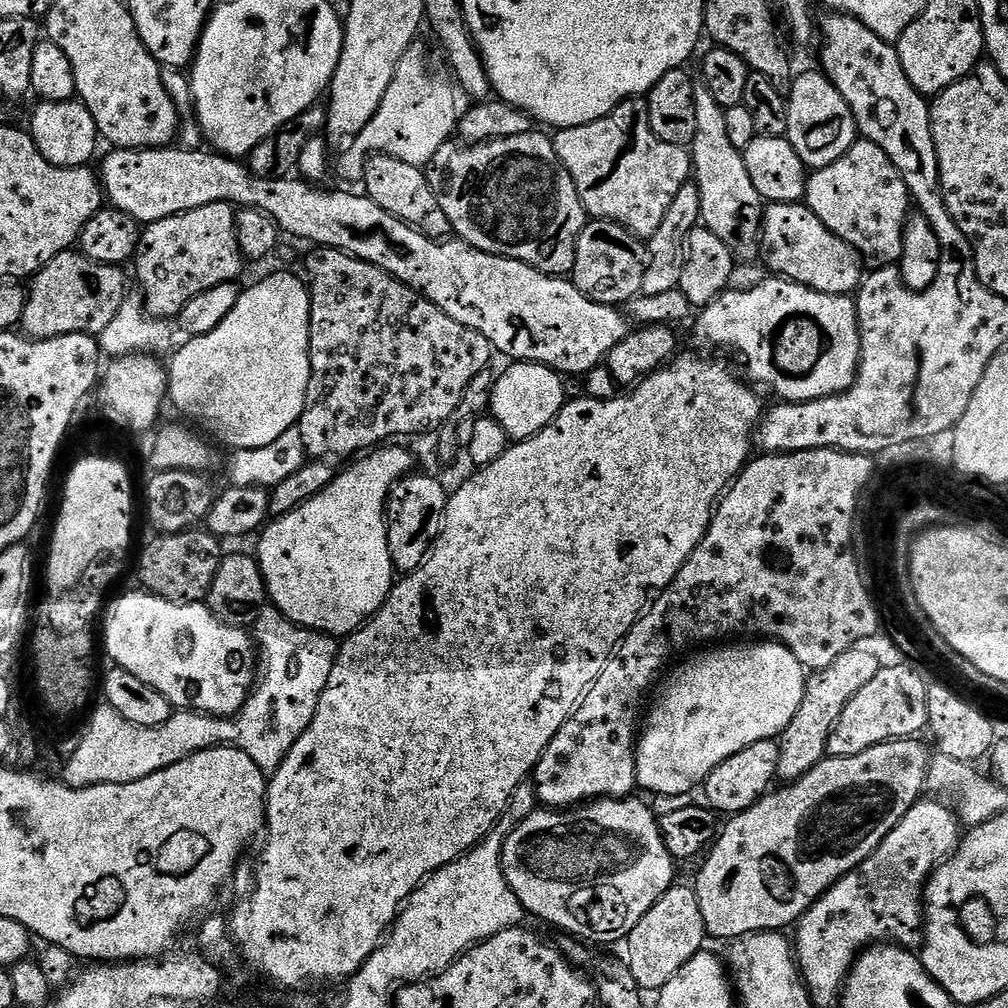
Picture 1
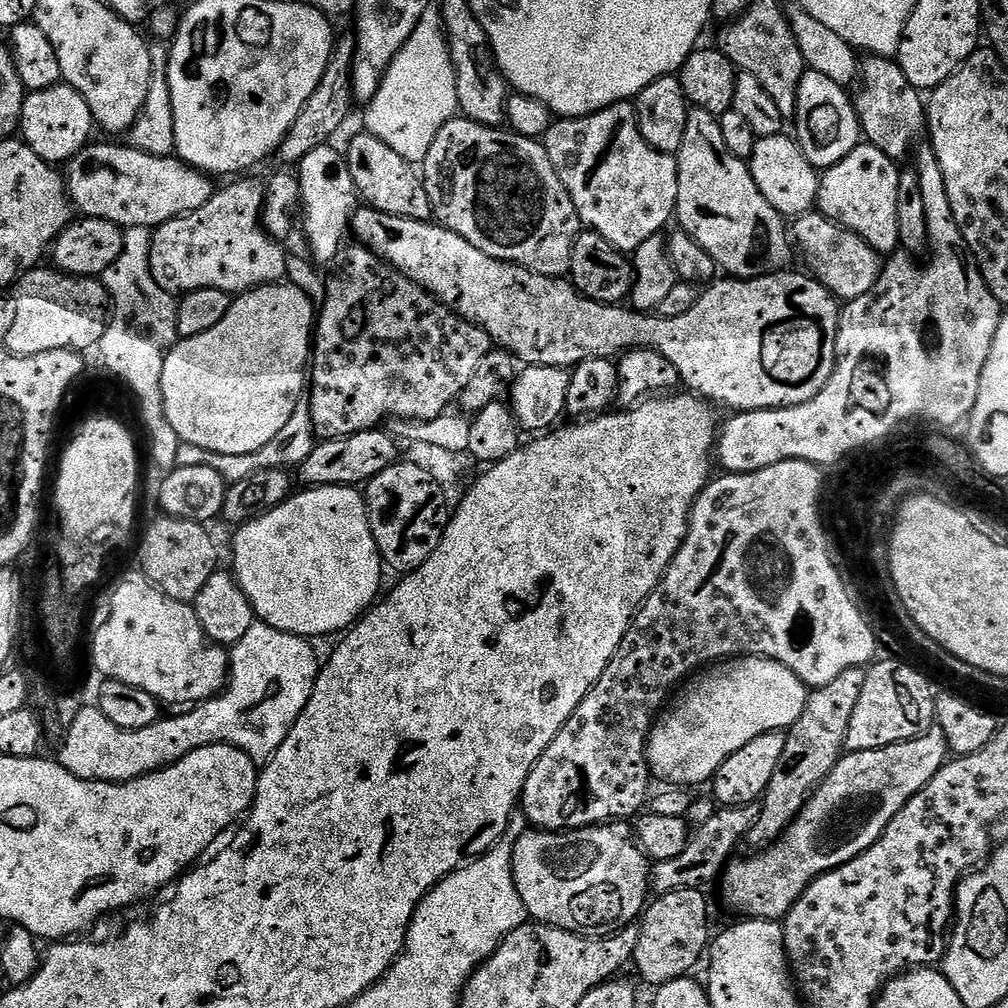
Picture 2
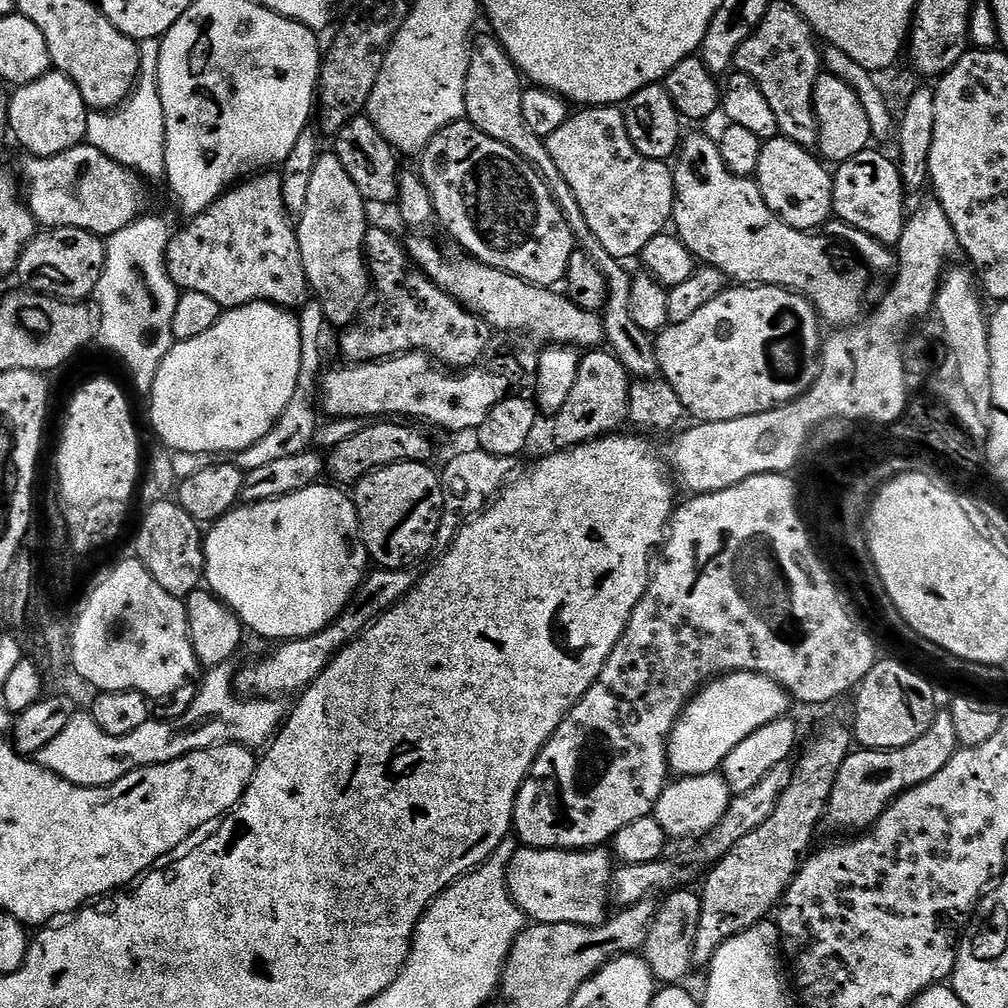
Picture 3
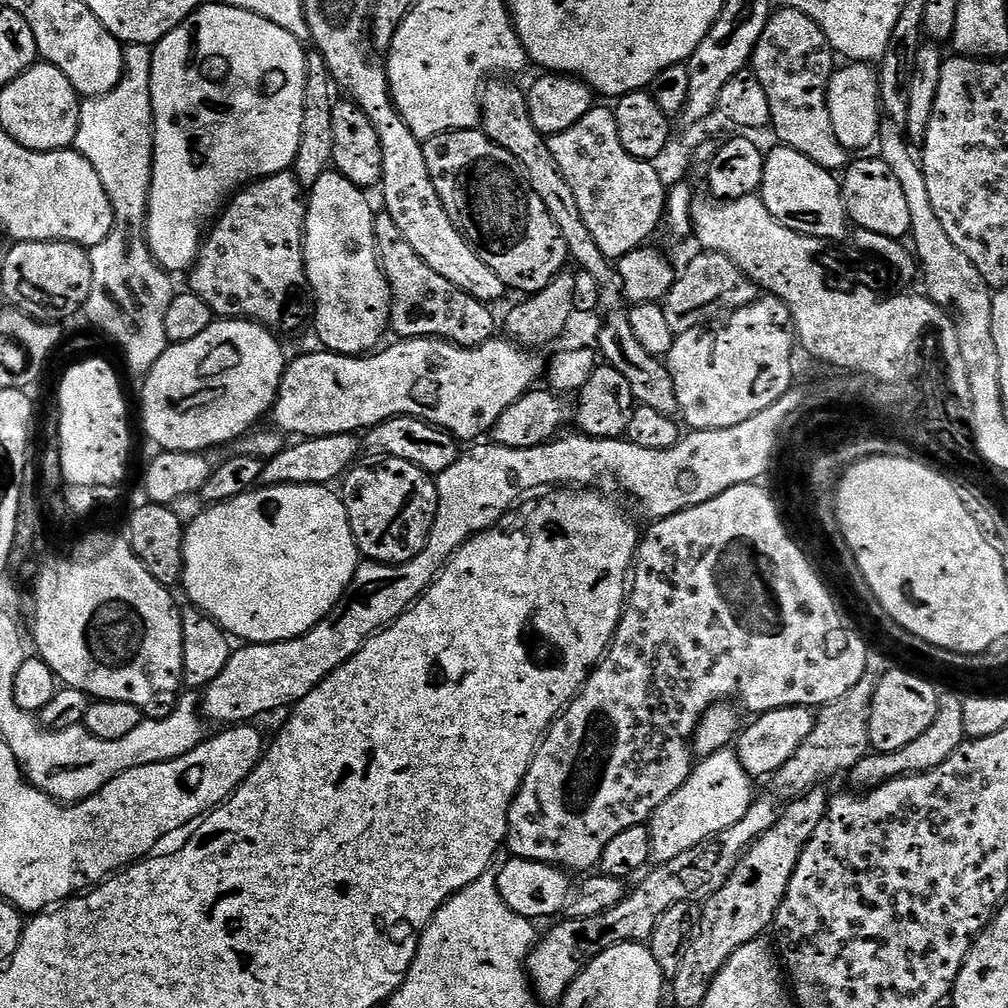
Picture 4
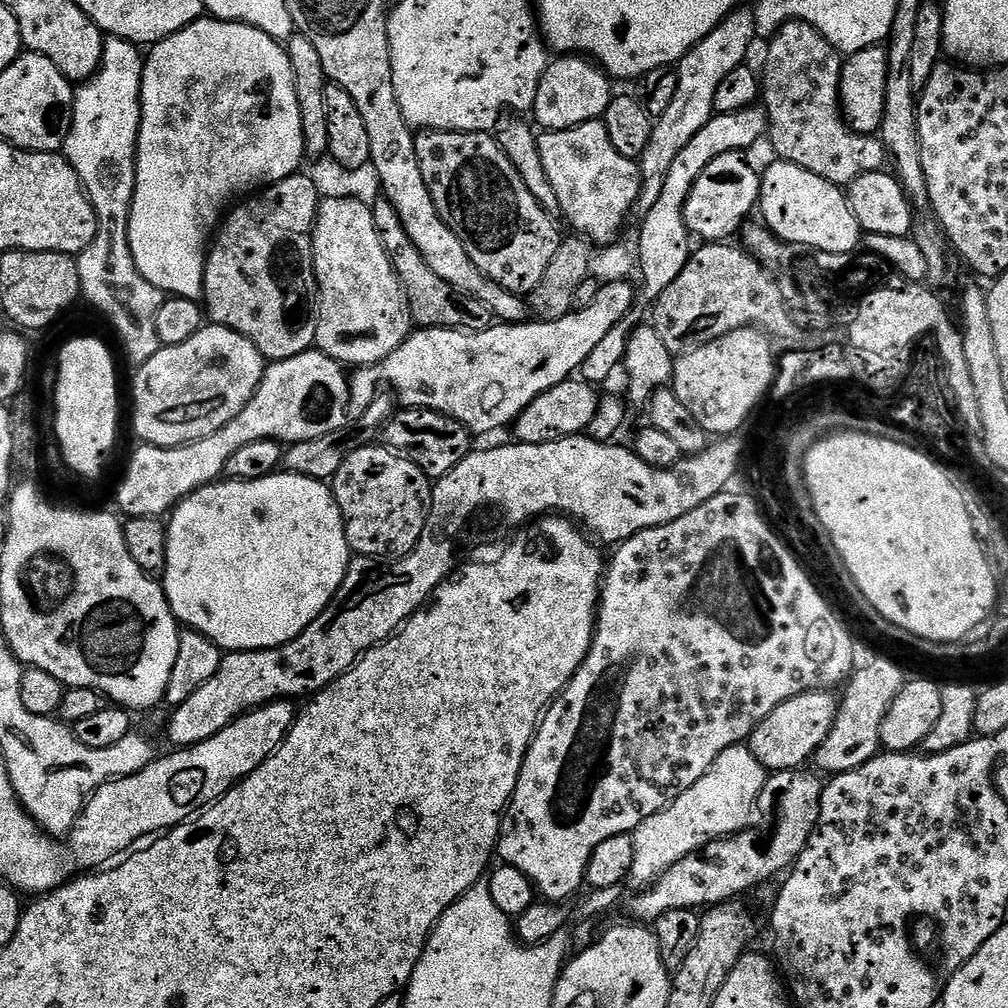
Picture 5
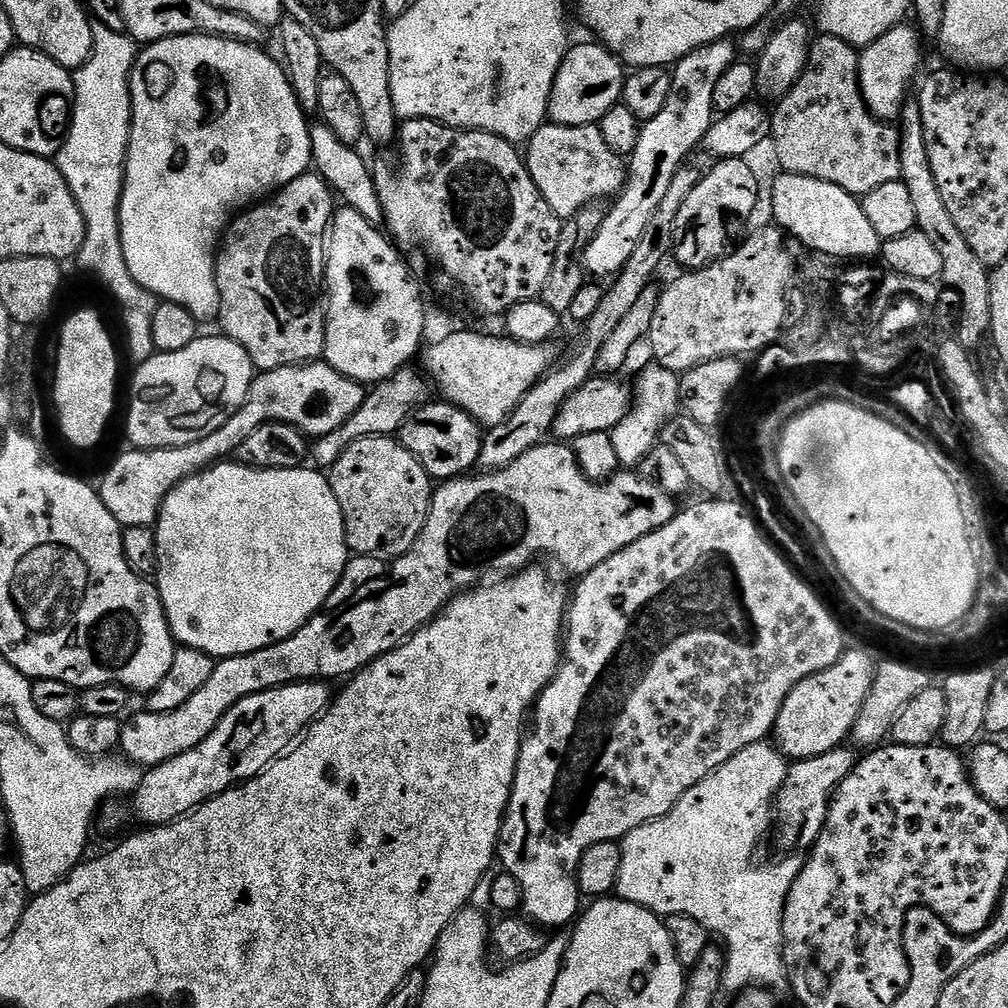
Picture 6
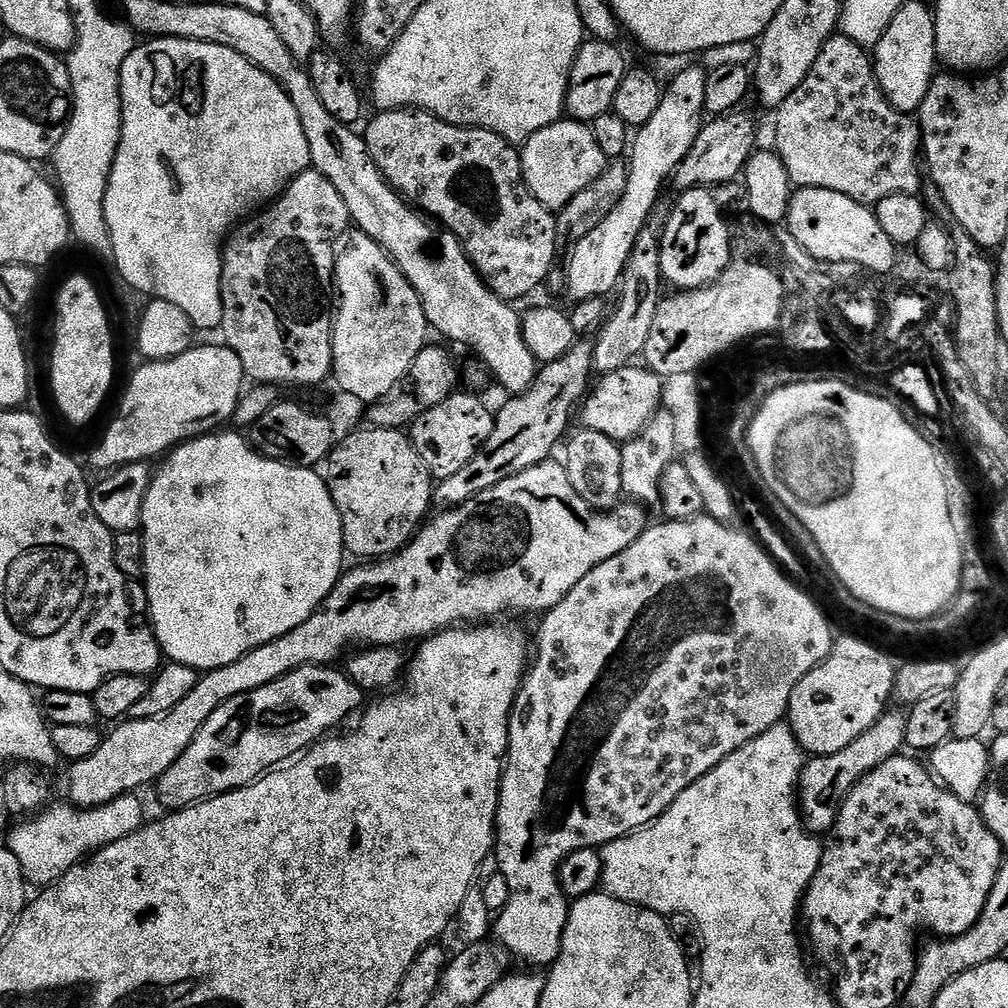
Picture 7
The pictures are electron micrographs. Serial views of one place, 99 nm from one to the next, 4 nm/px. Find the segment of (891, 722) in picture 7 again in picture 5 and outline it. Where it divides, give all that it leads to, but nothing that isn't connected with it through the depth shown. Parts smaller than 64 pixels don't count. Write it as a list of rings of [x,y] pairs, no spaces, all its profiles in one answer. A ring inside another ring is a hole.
[[[808,770],[771,773],[756,799],[756,811],[751,817],[750,826],[745,827],[743,832],[737,832],[735,836],[721,836],[718,840],[703,844],[701,848],[697,848],[686,858],[670,866],[670,870],[663,872],[654,883],[637,891],[640,893],[632,900],[631,919],[645,926],[652,926],[658,918],[662,918],[662,914],[670,914],[670,910],[679,908],[700,910],[705,906],[727,904],[740,898],[743,892],[750,891],[755,884],[764,884],[767,880],[774,879],[776,875],[779,877],[787,873],[807,848],[808,839],[816,829],[824,789],[822,780],[819,780],[821,777],[815,771],[812,771],[813,773],[804,771]]]

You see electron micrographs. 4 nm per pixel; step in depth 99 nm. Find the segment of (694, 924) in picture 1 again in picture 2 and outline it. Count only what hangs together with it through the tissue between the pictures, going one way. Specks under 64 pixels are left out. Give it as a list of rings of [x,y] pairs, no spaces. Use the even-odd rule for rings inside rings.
[[[698,888],[674,890],[665,896],[656,896],[645,907],[638,927],[640,937],[634,957],[634,968],[651,986],[683,980],[700,959],[705,959],[710,948],[708,936],[708,900]]]

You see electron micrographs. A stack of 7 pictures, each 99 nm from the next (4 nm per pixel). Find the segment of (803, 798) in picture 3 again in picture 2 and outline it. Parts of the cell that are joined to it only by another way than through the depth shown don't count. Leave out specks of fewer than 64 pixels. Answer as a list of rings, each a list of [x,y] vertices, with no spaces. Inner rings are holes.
[[[851,668],[846,670],[846,674],[838,674],[834,682],[809,691],[808,701],[798,722],[787,729],[786,750],[782,750],[774,778],[770,778],[770,786],[766,786],[764,791],[759,805],[760,816],[748,831],[746,840],[749,845],[753,844],[753,849],[763,849],[783,837],[784,831],[794,822],[816,787],[845,755],[846,730],[850,730],[850,717],[854,714],[854,706],[858,706],[858,698],[862,695],[862,686],[866,686],[867,677],[864,668]]]

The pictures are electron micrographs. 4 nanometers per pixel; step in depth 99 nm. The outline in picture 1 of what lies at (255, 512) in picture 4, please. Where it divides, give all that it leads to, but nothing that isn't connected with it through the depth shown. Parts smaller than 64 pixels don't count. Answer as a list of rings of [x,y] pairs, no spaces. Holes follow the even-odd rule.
[[[380,446],[367,454],[361,455],[359,459],[352,462],[357,462],[357,464],[352,464],[345,472],[341,471],[337,474],[330,482],[330,486],[323,488],[317,496],[310,498],[305,504],[298,506],[290,514],[275,517],[259,533],[260,545],[254,549],[254,555],[260,561],[260,569],[268,587],[268,598],[271,607],[277,608],[290,623],[296,624],[300,628],[309,628],[312,632],[322,632],[325,636],[333,638],[351,636],[352,633],[357,632],[362,625],[368,623],[375,616],[377,610],[382,607],[386,602],[386,598],[391,594],[394,583],[394,569],[392,567],[392,559],[390,558],[390,546],[388,545],[388,495],[391,494],[392,487],[398,481],[404,479],[405,476],[413,471],[411,454],[404,448],[392,447],[396,446]]]

